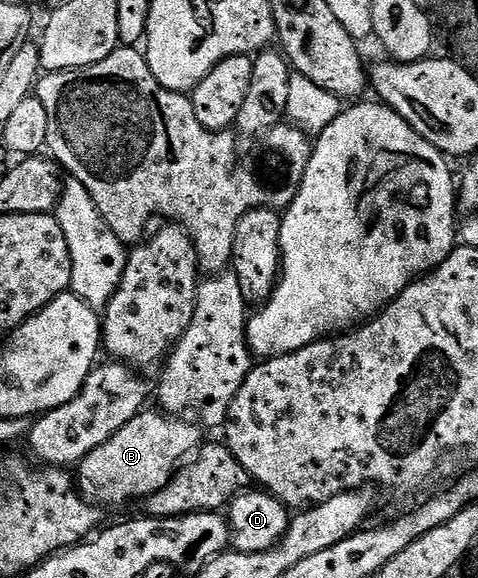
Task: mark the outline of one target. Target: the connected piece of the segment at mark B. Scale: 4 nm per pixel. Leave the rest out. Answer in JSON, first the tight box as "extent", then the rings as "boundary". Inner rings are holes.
{"extent":[76,411,204,509],"boundary":[[[150,411],[139,412],[132,422],[116,430],[108,442],[96,446],[96,450],[77,465],[76,487],[91,504],[105,509],[122,508],[133,500],[145,501],[147,496],[169,484],[183,461],[203,443],[204,432],[197,423],[189,424],[189,419]]]}

